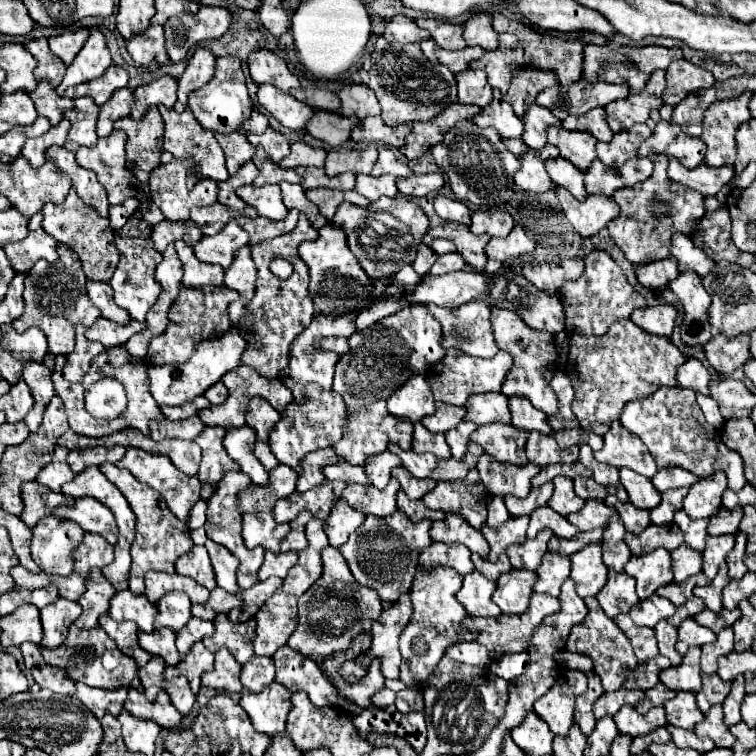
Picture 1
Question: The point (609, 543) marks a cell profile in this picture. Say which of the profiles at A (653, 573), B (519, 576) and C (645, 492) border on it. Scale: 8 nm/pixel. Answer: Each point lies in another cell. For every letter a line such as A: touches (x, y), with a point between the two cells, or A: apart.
A: touches (626, 563)
B: apart
C: apart

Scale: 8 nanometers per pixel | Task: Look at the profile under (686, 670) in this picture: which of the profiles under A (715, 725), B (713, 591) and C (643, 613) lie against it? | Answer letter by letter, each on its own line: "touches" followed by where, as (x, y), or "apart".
A: apart
B: apart
C: apart

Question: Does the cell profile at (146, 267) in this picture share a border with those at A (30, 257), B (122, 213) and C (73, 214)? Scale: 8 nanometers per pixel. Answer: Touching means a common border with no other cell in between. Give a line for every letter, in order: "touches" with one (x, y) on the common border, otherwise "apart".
A: apart
B: touches (125, 222)
C: touches (118, 254)

